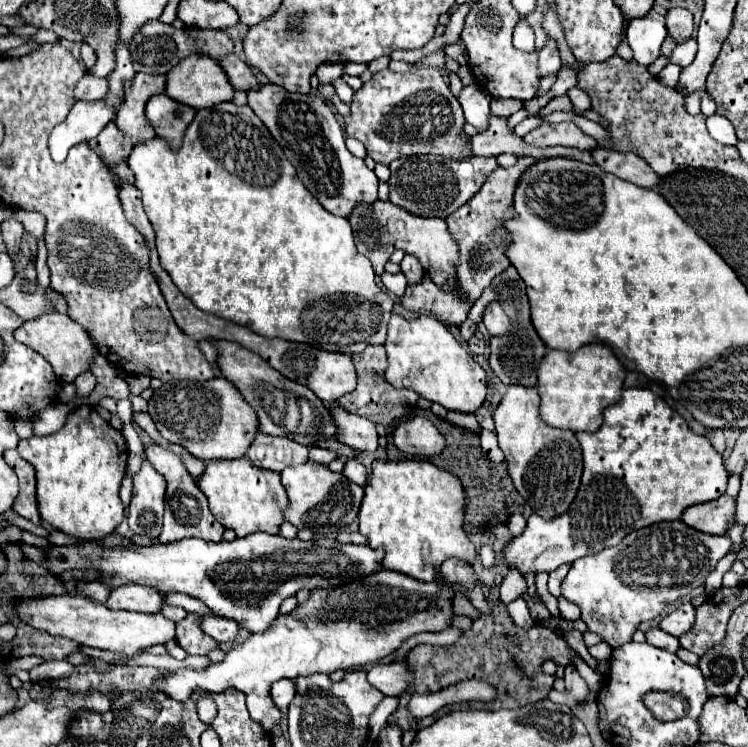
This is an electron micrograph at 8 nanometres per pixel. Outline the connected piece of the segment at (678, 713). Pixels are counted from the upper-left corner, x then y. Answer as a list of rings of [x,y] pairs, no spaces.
[[[651,692],[645,696],[645,704],[647,708],[655,714],[655,718],[669,722],[675,718],[681,718],[687,714],[687,702],[683,698],[677,696],[667,696],[663,692]]]

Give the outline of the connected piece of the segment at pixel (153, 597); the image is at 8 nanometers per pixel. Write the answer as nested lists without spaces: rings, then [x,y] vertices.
[[[125,584],[111,590],[109,600],[105,602],[111,610],[129,610],[129,612],[143,612],[155,614],[161,610],[163,596],[153,588],[139,586],[139,584]]]

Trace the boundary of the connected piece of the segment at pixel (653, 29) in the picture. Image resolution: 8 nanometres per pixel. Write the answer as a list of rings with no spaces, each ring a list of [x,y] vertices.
[[[633,18],[627,26],[627,42],[633,48],[635,60],[643,66],[649,66],[659,58],[659,48],[667,36],[665,24],[657,18]]]

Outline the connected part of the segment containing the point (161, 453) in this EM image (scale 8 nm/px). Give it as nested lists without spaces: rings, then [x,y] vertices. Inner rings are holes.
[[[149,446],[145,450],[149,462],[153,464],[153,468],[163,474],[163,478],[167,480],[167,496],[165,496],[165,522],[163,522],[163,532],[159,536],[159,542],[167,544],[167,542],[177,542],[183,538],[201,538],[201,540],[209,540],[209,542],[221,542],[223,536],[223,526],[213,518],[213,514],[209,512],[207,506],[207,498],[205,494],[199,490],[199,486],[195,484],[195,480],[189,476],[189,472],[185,470],[183,462],[179,460],[179,456],[175,456],[173,452],[161,448],[161,446]]]

